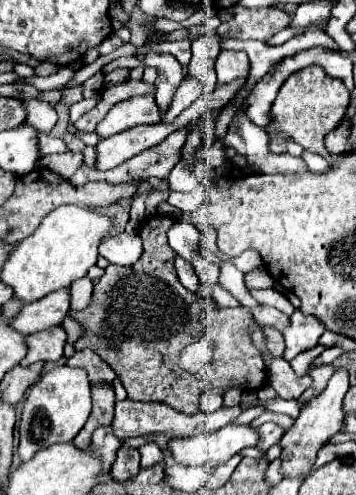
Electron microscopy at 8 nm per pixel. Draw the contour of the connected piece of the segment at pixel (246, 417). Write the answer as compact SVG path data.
M253 407L253 409L251 410L242 412L239 419L236 419L234 423L240 425L249 425L252 420L254 420L264 412L266 412L266 409L263 407Z

